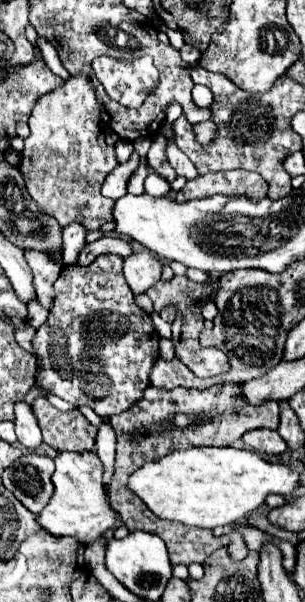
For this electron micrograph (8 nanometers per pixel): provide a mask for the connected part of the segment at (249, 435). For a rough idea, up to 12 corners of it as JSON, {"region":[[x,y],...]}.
{"region":[[252,430],[242,440],[252,450],[278,456],[288,448],[276,430]]}

